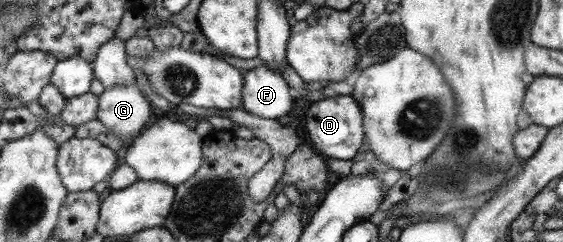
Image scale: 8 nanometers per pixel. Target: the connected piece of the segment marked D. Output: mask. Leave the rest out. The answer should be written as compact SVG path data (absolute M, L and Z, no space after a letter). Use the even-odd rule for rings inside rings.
M352 95L336 96L330 99L311 101L306 112L306 131L312 145L325 157L352 160L366 141L361 104Z

